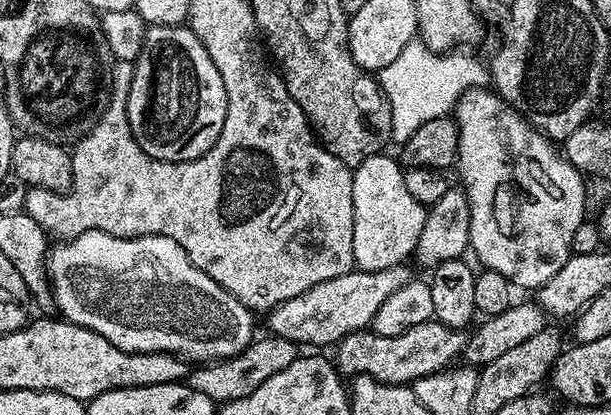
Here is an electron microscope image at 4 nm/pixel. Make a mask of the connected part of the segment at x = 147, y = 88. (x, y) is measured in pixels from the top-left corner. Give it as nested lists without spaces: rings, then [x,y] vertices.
[[[148,25],[144,30],[144,46],[130,69],[126,115],[132,138],[159,161],[189,161],[198,159],[222,135],[222,123],[226,123],[226,87],[214,59],[206,51],[201,34],[184,25]]]

